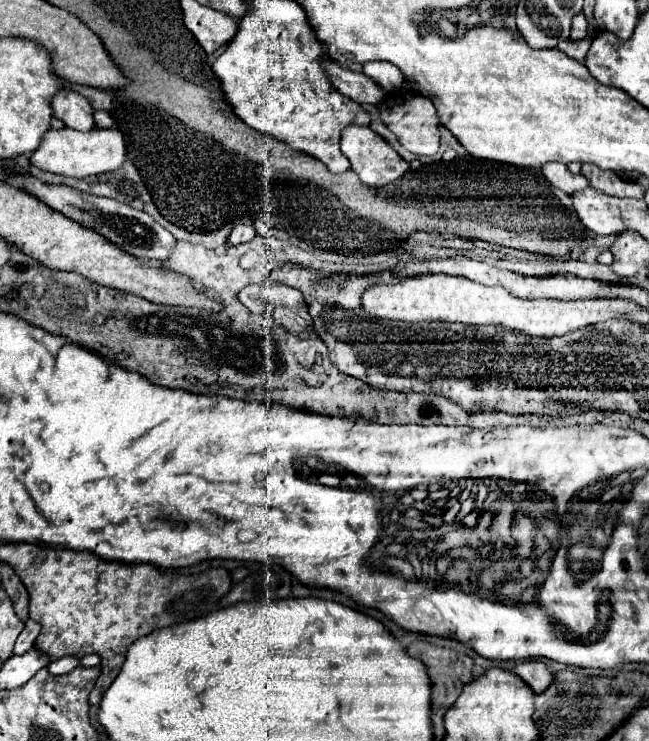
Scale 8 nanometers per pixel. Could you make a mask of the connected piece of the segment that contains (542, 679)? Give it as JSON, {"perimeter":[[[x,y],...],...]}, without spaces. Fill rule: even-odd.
{"perimeter":[[[524,662],[514,668],[514,674],[518,674],[536,694],[544,692],[552,682],[552,672],[544,662]]]}

